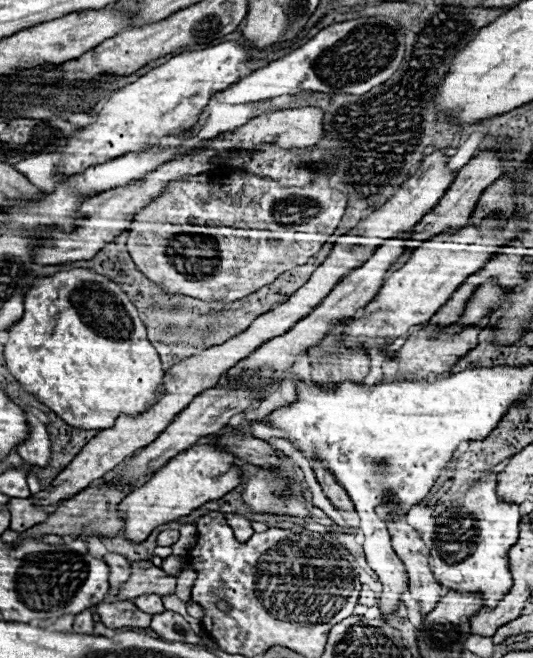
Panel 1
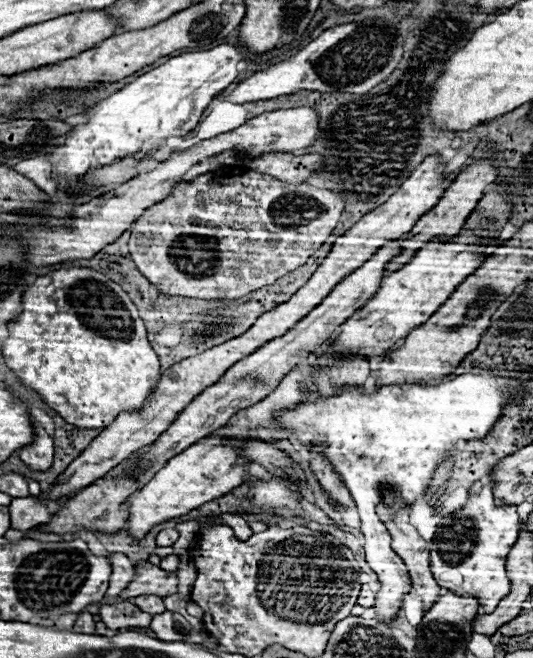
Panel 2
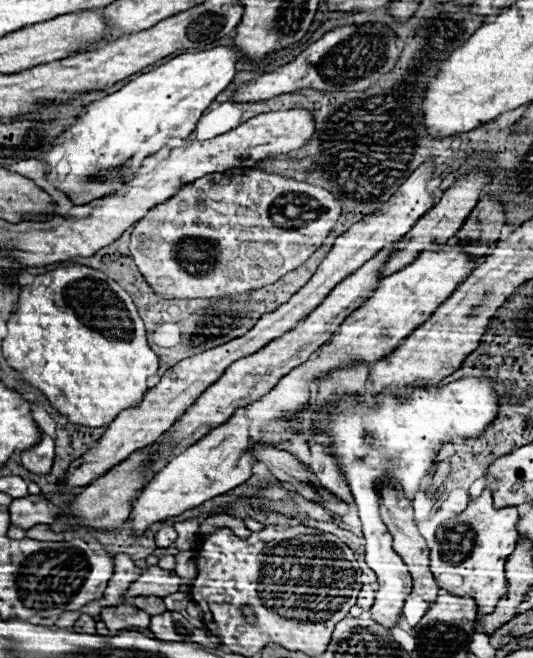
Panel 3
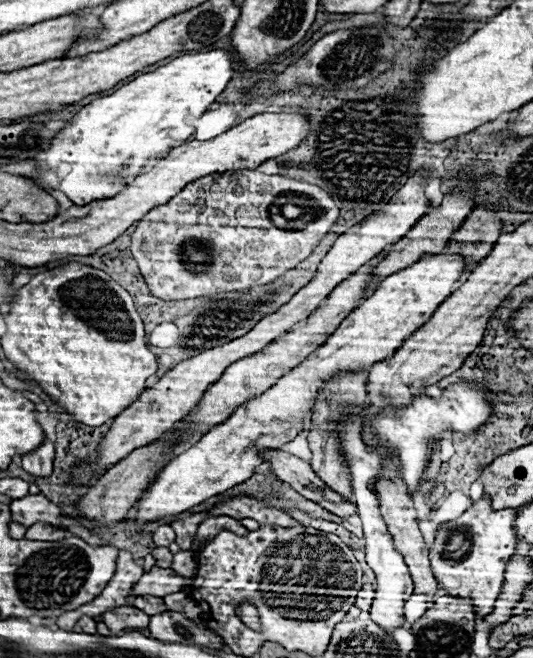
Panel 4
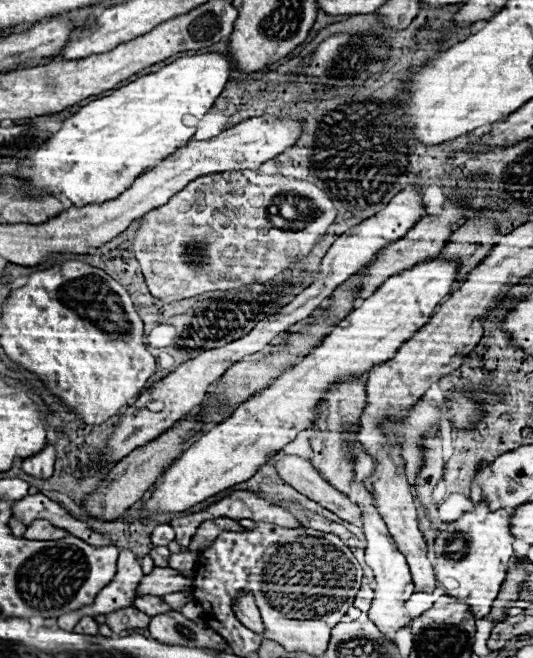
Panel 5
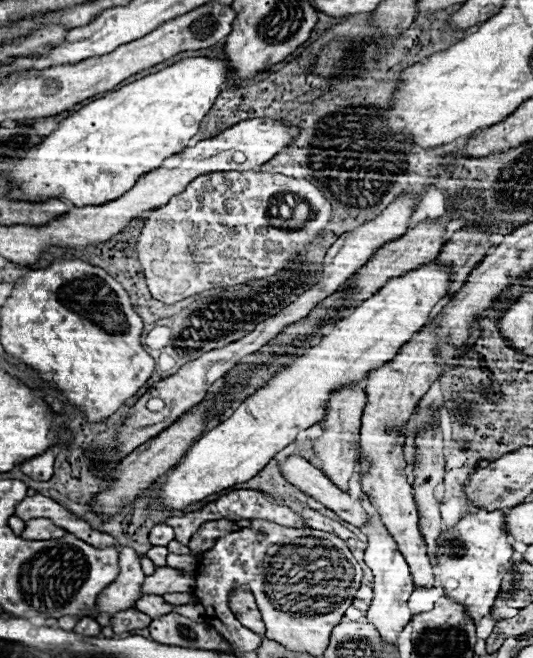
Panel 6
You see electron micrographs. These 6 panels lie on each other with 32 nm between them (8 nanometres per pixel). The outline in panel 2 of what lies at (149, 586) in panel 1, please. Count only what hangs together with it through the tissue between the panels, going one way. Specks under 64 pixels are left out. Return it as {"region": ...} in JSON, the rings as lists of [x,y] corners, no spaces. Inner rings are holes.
{"region":[[[140,562],[134,568],[136,568],[134,578],[122,590],[120,600],[130,600],[130,598],[142,596],[142,594],[168,596],[168,594],[176,592],[176,586],[178,586],[176,574],[168,574],[150,562]]]}

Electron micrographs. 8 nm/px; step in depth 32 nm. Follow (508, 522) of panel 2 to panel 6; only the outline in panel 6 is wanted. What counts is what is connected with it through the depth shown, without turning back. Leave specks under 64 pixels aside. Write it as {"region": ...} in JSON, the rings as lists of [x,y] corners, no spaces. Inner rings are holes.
{"region":[[[478,508],[476,514],[466,514],[452,528],[442,530],[436,552],[436,574],[444,588],[444,594],[460,604],[466,604],[466,612],[472,620],[480,620],[490,614],[492,604],[500,592],[500,582],[510,570],[512,546],[506,532],[506,510],[488,512]]]}

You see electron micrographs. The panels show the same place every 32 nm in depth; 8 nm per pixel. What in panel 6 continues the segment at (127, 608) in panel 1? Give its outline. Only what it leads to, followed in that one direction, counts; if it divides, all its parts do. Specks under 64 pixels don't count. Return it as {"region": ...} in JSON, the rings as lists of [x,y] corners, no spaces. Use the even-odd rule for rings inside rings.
{"region":[[[128,608],[128,610],[116,612],[110,618],[110,628],[116,634],[122,634],[122,632],[130,632],[130,630],[136,630],[136,628],[146,628],[150,624],[150,620],[152,620],[150,616],[138,612],[136,608]]]}

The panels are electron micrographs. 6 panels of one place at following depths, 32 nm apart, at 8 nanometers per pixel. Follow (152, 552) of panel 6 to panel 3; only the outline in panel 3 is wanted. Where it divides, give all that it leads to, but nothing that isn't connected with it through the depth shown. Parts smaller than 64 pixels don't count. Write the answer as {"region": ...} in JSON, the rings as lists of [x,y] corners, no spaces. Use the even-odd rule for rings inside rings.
{"region":[[[156,548],[153,553],[159,559],[158,566],[165,570],[173,570],[176,564],[175,556],[167,554],[162,548]]]}

